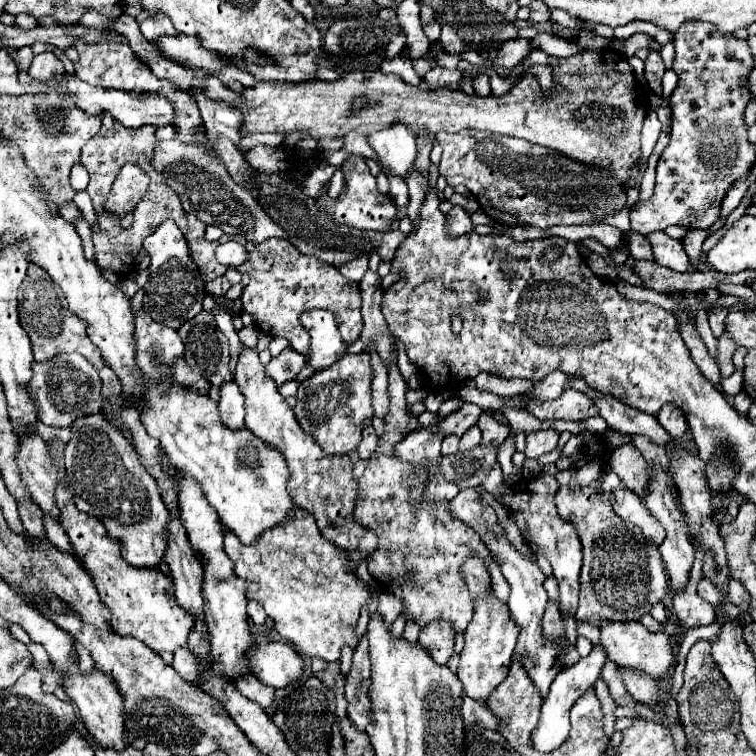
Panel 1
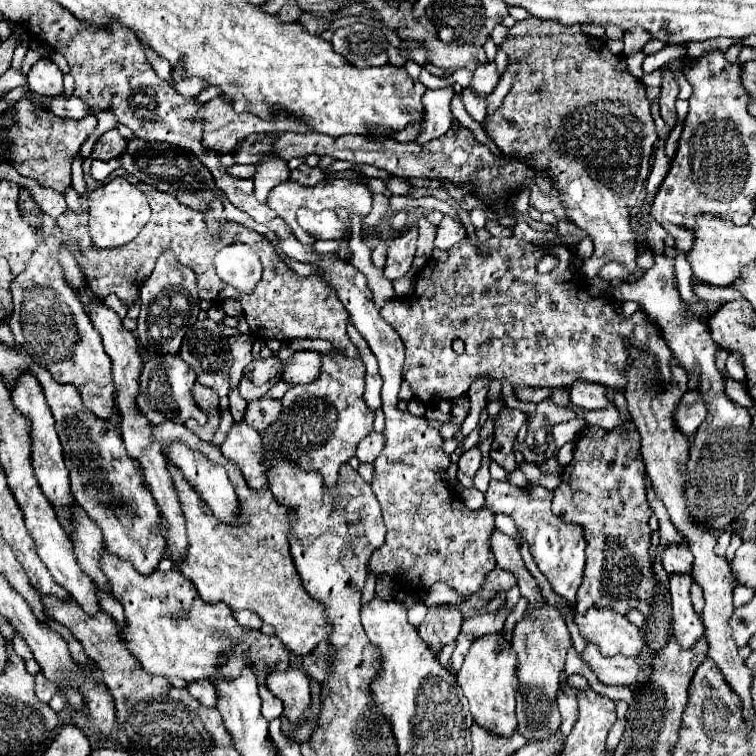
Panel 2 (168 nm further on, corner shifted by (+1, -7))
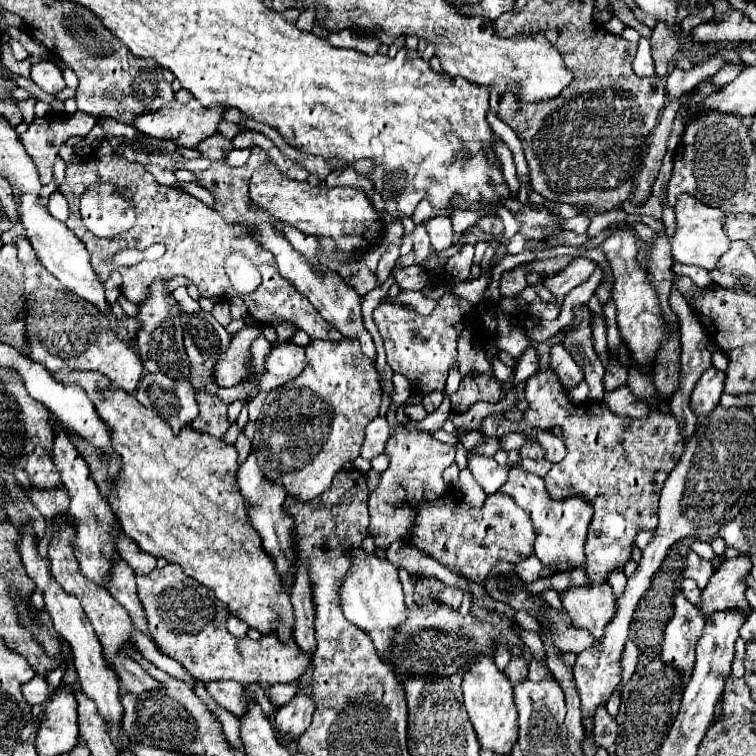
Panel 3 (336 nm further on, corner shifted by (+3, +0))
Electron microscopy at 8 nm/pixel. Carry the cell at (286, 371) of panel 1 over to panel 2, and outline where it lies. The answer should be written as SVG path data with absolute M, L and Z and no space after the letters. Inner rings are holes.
M256 358L250 364L250 380L254 386L266 384L274 374L282 372L282 364L276 358Z

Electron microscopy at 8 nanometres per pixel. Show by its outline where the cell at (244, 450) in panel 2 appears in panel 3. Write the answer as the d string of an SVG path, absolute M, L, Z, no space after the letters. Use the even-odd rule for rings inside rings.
M250 449L248 457L240 465L240 469L238 469L238 485L240 485L240 493L246 497L246 503L248 503L252 527L262 537L264 549L276 561L276 569L280 573L282 581L286 581L286 585L288 585L292 581L290 573L292 573L292 565L296 563L296 555L292 551L292 541L294 541L294 537L292 537L292 519L282 509L284 499L286 499L286 489L282 485L276 485L268 477L264 477L264 473L262 473L262 469L258 465L258 459L256 459L256 449Z

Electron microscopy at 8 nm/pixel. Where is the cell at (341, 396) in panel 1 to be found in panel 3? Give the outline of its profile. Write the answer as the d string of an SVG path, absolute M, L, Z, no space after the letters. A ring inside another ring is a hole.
M356 339L310 341L310 345L306 347L306 357L308 367L296 379L268 393L266 403L256 419L256 435L252 439L264 475L284 485L286 491L298 501L312 501L314 497L318 497L330 487L334 473L340 471L344 463L360 455L364 429L374 417L378 417L382 397L376 367L370 365L372 361L360 351Z

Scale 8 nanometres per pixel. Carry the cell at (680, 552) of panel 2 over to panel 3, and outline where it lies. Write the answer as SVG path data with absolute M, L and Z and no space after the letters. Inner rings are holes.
M690 551L686 555L686 567L682 569L682 577L694 579L698 583L698 587L704 589L706 583L708 583L708 579L712 577L712 573L714 573L714 569L712 569L710 561L698 557L694 551Z

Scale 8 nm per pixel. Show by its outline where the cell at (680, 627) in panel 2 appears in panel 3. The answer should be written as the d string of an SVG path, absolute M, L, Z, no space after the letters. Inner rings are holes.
M682 591L674 595L674 617L666 625L664 645L662 645L662 661L676 667L684 683L688 683L692 667L694 667L694 647L704 631L704 617L696 605L686 601Z

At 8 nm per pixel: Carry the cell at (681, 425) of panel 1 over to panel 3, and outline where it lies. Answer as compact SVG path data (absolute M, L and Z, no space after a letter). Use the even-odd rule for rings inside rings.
M710 367L704 371L700 381L696 383L692 395L690 395L690 409L696 417L708 415L720 401L720 393L724 389L724 373Z

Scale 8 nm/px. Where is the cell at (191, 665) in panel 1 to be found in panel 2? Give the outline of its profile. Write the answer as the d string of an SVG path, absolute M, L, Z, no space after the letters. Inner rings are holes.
M200 680L198 684L188 684L188 692L208 708L214 708L216 702L218 702L216 686L212 682L208 682L208 680Z

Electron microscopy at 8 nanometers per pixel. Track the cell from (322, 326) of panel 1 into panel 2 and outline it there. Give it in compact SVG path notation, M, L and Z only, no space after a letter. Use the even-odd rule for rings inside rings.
M296 352L290 362L286 364L286 370L282 374L282 380L286 384L308 384L318 378L320 372L320 354L318 352Z

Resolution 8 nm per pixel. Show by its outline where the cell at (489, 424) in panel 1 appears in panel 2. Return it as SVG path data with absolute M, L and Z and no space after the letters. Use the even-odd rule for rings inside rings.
M492 480L486 492L486 506L494 512L502 512L510 516L516 522L516 528L522 530L522 536L530 546L530 552L534 556L534 562L538 564L538 570L548 578L556 594L560 594L570 604L574 604L576 590L582 582L582 572L584 572L586 540L584 540L582 526L562 522L558 516L552 514L550 504L552 504L552 492L542 486L518 488L508 482Z

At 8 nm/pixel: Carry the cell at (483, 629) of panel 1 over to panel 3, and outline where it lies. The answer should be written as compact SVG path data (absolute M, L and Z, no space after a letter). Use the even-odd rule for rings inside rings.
M480 655L480 659L464 673L462 693L480 745L496 753L508 755L514 741L518 739L518 709L512 697L512 681L494 665L492 655Z

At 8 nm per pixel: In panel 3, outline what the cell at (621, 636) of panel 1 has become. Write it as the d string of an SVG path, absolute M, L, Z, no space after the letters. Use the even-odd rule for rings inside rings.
M608 583L570 587L562 595L564 609L574 627L588 629L594 639L602 639L606 625L616 615L616 597Z

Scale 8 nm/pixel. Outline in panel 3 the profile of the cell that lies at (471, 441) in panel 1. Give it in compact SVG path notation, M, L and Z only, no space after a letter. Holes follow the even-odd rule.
M470 453L468 455L468 469L474 479L482 485L486 495L496 493L508 481L508 467L500 467L492 457Z

